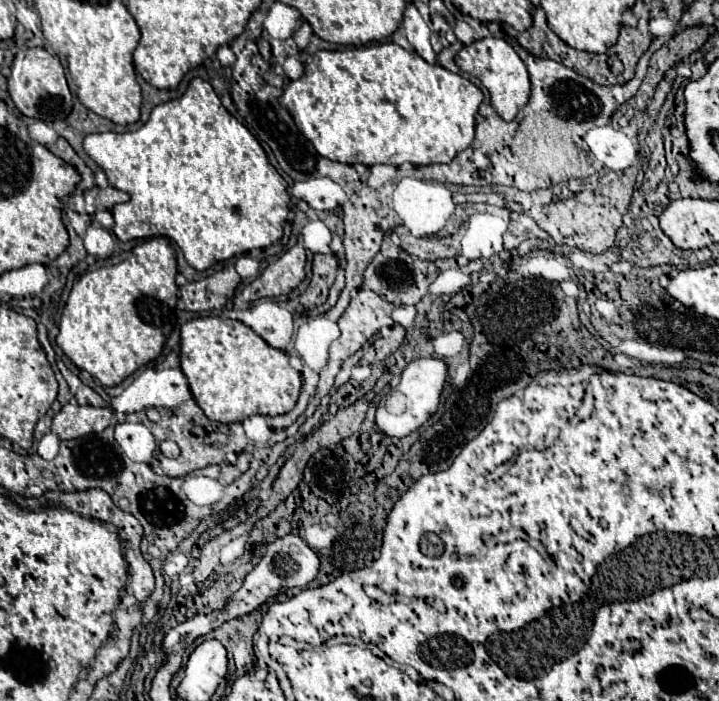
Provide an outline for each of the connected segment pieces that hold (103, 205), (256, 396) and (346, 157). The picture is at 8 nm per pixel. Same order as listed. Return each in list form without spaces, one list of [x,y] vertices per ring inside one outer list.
[[[93,187],[92,192],[98,192],[96,197],[96,209],[112,209],[118,203],[124,203],[130,199],[128,193],[116,189],[116,187],[98,188]]]
[[[198,317],[182,325],[180,369],[188,377],[192,395],[200,409],[206,413],[206,417],[218,423],[236,423],[250,415],[284,415],[294,409],[304,385],[302,373],[290,365],[290,355],[286,351],[268,345],[242,321],[226,317]]]
[[[374,43],[374,45],[362,45],[362,47],[352,47],[352,49],[344,49],[344,51],[316,51],[310,59],[310,63],[306,65],[306,71],[300,79],[292,81],[286,85],[280,103],[290,111],[290,115],[294,117],[294,123],[298,125],[298,129],[306,135],[306,139],[312,141],[312,145],[316,147],[316,151],[322,157],[328,157],[332,161],[338,163],[362,163],[362,165],[376,165],[376,163],[388,163],[388,165],[402,165],[406,161],[414,163],[414,165],[432,165],[432,163],[450,163],[460,151],[464,151],[472,141],[474,141],[474,117],[478,113],[478,107],[482,103],[484,95],[482,91],[470,83],[466,77],[458,75],[458,73],[450,73],[448,69],[436,65],[426,63],[418,53],[414,51],[406,51],[396,43]]]

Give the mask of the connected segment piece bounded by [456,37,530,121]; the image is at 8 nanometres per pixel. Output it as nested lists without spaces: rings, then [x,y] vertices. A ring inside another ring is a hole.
[[[486,37],[480,41],[474,41],[472,45],[462,47],[456,53],[456,65],[474,75],[492,95],[492,107],[504,121],[512,121],[516,113],[526,105],[530,99],[530,75],[524,65],[524,61],[518,57],[514,47],[498,37]]]

